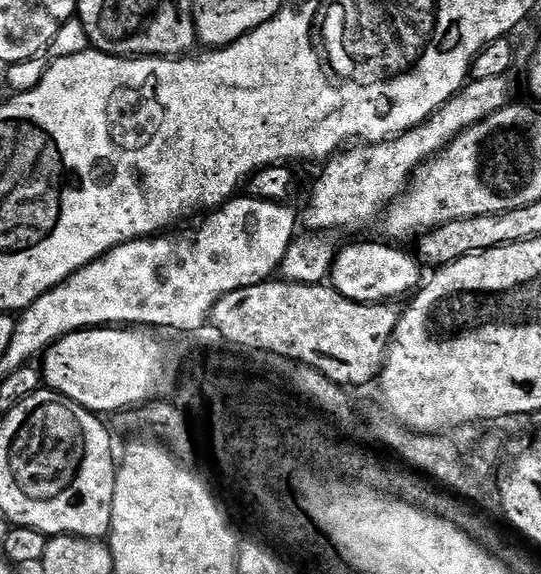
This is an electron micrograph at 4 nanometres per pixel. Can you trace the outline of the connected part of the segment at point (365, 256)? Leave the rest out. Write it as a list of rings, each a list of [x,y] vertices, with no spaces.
[[[360,242],[352,244],[337,253],[334,267],[331,268],[330,282],[342,296],[363,304],[385,303],[404,295],[406,292],[417,291],[424,280],[421,263],[398,249],[378,242]]]

